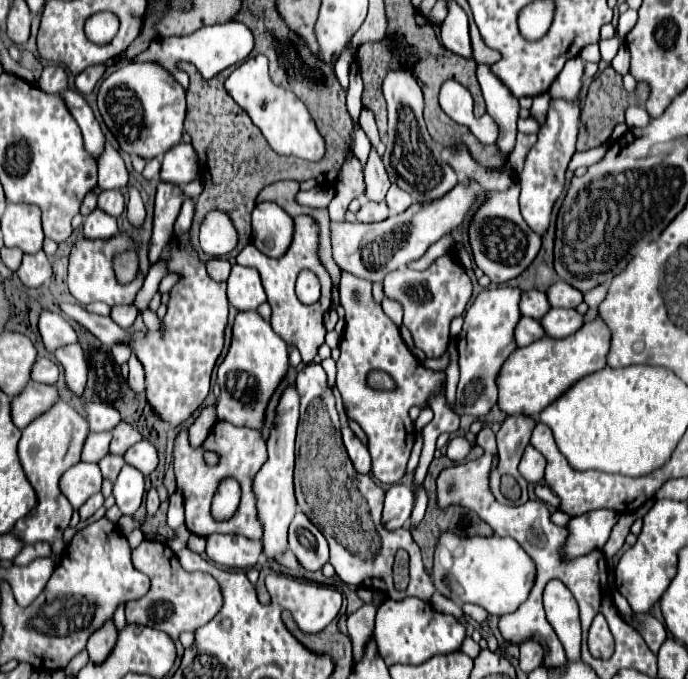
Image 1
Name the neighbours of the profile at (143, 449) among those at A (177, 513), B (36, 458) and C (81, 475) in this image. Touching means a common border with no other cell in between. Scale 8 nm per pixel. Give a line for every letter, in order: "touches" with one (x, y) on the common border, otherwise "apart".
A: apart
B: apart
C: apart

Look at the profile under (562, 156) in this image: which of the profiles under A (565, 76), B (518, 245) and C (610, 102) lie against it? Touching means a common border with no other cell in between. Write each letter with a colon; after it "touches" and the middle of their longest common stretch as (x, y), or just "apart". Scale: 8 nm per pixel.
A: touches (564, 98)
B: touches (521, 212)
C: touches (579, 126)

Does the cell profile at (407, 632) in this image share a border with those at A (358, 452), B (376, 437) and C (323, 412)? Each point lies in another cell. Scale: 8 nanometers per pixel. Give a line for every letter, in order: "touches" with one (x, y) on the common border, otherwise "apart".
A: apart
B: apart
C: touches (407, 597)

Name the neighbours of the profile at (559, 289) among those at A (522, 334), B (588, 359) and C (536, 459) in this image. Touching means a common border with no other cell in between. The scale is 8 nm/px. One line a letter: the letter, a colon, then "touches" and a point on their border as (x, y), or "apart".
A: apart
B: apart
C: apart

